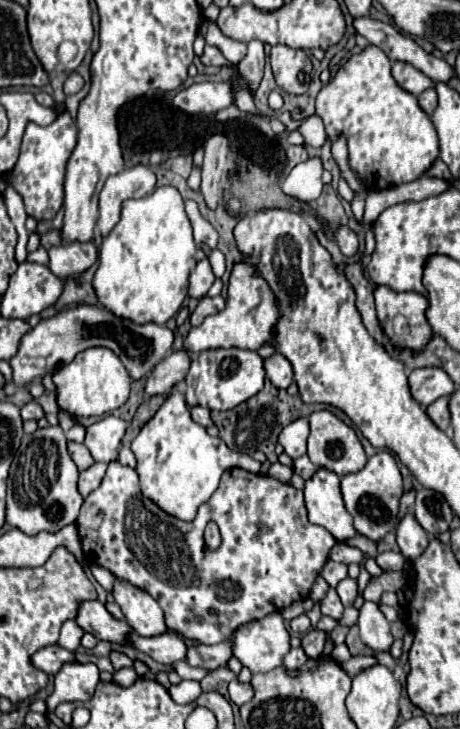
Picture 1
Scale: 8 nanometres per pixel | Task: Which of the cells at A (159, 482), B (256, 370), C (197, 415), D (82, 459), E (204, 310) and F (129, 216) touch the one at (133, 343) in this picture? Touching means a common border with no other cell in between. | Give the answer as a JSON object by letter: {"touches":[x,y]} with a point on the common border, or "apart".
{"A":"apart","B":"apart","C":"apart","D":"apart","E":"apart","F":{"touches":[129,319]}}

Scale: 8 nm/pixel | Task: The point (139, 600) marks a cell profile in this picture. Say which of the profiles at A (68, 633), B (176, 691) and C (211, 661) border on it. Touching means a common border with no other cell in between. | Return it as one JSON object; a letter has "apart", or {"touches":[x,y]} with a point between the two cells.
{"A":"apart","B":"apart","C":"apart"}

